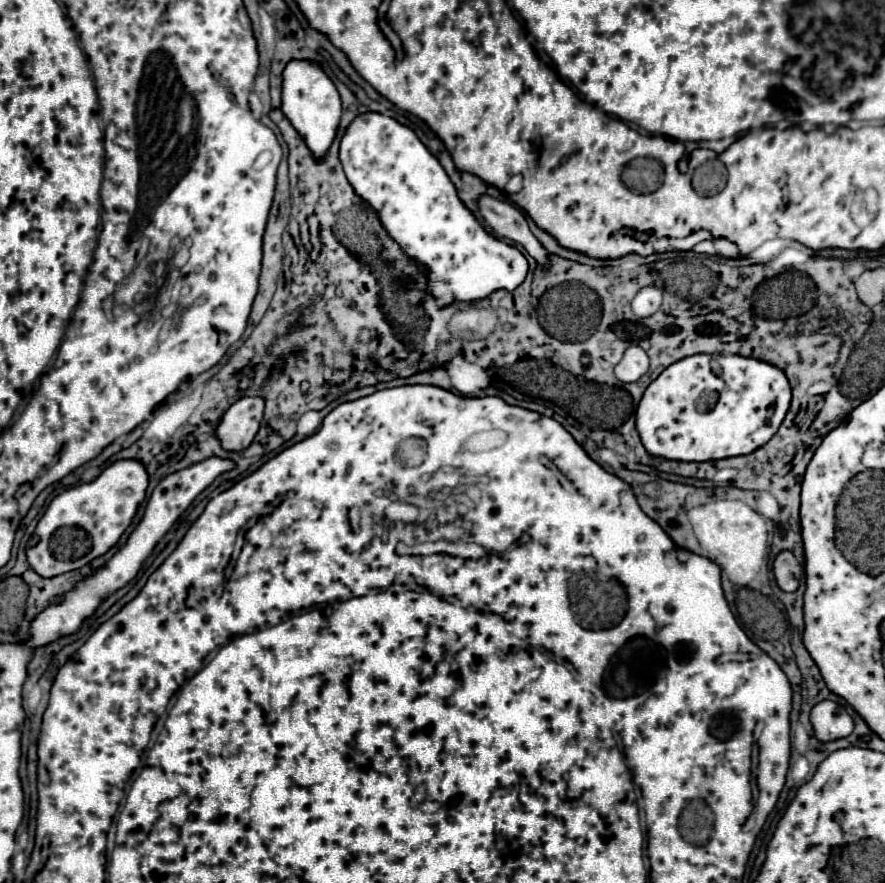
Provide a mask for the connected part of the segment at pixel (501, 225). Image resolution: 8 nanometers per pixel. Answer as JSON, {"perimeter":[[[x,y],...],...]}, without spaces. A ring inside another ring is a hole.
{"perimeter":[[[481,194],[477,198],[477,210],[481,218],[491,226],[491,230],[501,236],[509,238],[513,242],[519,242],[525,246],[525,250],[543,266],[547,266],[547,256],[549,252],[539,244],[539,240],[531,234],[529,224],[521,210],[517,210],[513,204],[497,200],[489,194]]]}

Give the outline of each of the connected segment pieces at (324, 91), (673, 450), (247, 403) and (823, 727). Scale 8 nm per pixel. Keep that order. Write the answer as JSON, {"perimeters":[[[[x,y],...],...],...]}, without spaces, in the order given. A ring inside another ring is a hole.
{"perimeters":[[[[291,60],[287,62],[283,70],[283,86],[281,86],[281,110],[287,116],[287,120],[295,126],[295,130],[305,138],[309,150],[315,158],[325,156],[329,150],[339,118],[341,118],[341,98],[331,82],[331,78],[325,74],[325,70],[315,64],[313,60]]],[[[693,354],[693,358],[683,358],[681,362],[667,366],[647,386],[637,408],[637,432],[649,454],[667,460],[703,462],[703,460],[741,456],[741,454],[751,454],[753,450],[765,446],[771,440],[771,436],[781,426],[789,410],[789,404],[791,404],[791,386],[781,368],[739,354],[727,354],[727,356]],[[703,392],[717,392],[719,400],[715,402],[713,408],[699,412],[697,400]]],[[[241,398],[237,400],[221,418],[215,436],[221,442],[223,450],[227,452],[241,452],[245,450],[257,430],[263,416],[263,398]]],[[[823,700],[811,710],[811,724],[821,742],[847,738],[853,732],[853,718],[843,706],[831,700]]]]}

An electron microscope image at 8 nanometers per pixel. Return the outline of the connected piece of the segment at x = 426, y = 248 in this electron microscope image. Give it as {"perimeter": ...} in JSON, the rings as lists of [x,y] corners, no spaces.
{"perimeter":[[[379,112],[359,114],[341,138],[339,160],[355,192],[363,200],[367,200],[371,208],[377,210],[387,232],[401,244],[401,248],[411,258],[429,268],[429,290],[435,296],[437,306],[447,306],[453,300],[481,300],[499,289],[511,292],[527,278],[529,264],[525,254],[515,246],[489,236],[483,230],[475,216],[461,204],[455,186],[451,184],[439,160],[425,148],[425,144],[417,138],[417,134],[411,128]]]}

